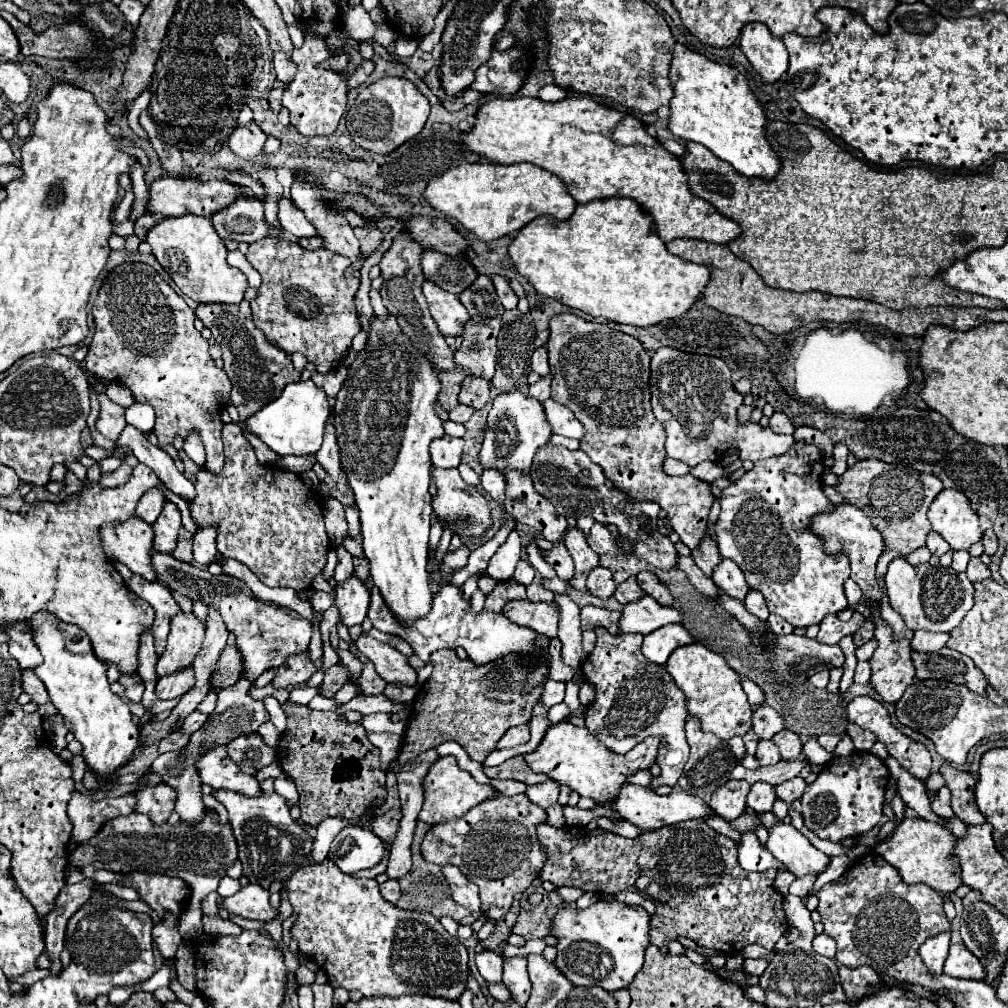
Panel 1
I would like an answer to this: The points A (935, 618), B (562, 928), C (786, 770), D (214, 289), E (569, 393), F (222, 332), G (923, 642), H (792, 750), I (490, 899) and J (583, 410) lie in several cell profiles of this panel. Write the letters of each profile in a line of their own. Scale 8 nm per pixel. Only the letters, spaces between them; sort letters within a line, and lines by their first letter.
A
B
C
D
E J
F
G
H
I

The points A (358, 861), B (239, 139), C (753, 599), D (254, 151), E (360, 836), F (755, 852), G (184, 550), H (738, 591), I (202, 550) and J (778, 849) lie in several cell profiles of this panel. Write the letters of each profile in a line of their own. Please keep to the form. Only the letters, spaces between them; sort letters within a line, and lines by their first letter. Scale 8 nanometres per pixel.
A E
B D
C
F
G
H
I
J

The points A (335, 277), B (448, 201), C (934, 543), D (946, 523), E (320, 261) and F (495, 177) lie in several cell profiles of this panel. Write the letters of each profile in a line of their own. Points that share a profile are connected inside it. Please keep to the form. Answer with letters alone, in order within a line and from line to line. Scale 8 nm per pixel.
A E
B F
C
D

